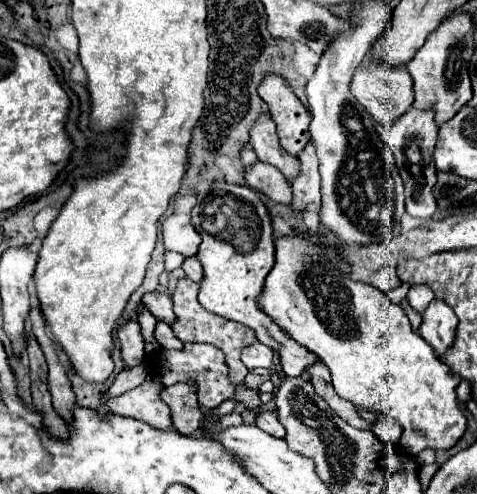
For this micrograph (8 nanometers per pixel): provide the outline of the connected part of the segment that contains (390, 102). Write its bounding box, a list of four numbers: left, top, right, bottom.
[350,61,414,127]

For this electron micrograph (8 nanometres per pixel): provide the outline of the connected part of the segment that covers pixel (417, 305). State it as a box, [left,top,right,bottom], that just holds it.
[408,285,434,313]

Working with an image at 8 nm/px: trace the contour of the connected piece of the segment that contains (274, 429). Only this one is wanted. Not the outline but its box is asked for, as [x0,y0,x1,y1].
[256,411,286,437]

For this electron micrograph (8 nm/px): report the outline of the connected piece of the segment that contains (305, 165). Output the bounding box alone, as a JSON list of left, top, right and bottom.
[290,143,320,213]

